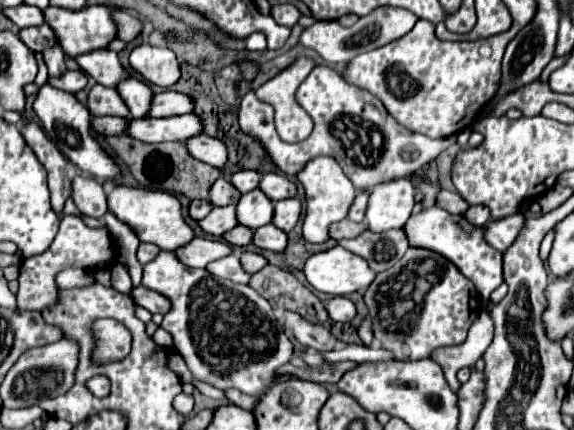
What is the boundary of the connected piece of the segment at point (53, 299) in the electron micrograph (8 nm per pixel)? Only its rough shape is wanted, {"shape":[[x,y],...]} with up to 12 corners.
{"shape":[[62,216],[54,244],[20,264],[20,310],[58,304],[56,274],[116,264],[106,226]]}

